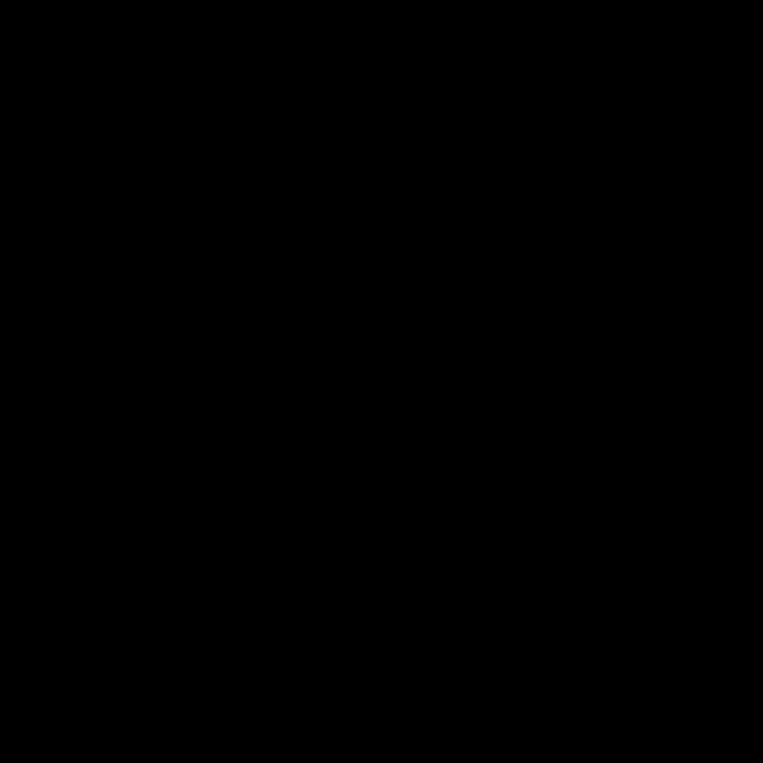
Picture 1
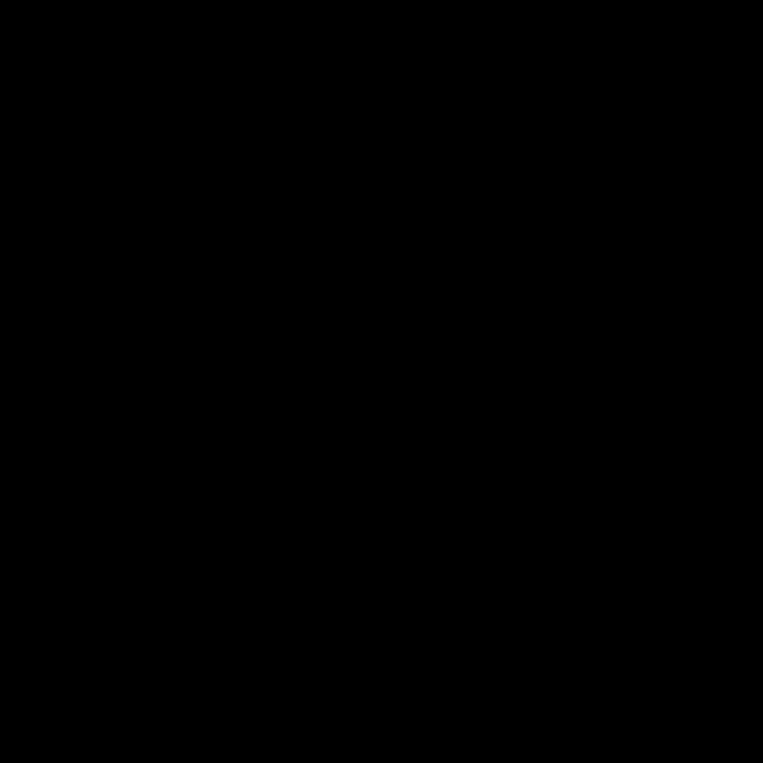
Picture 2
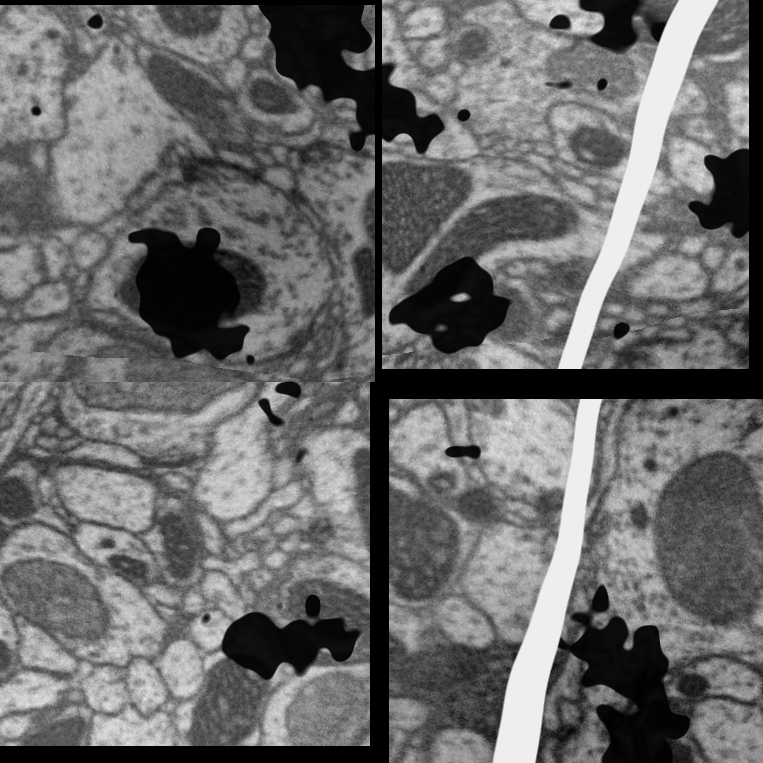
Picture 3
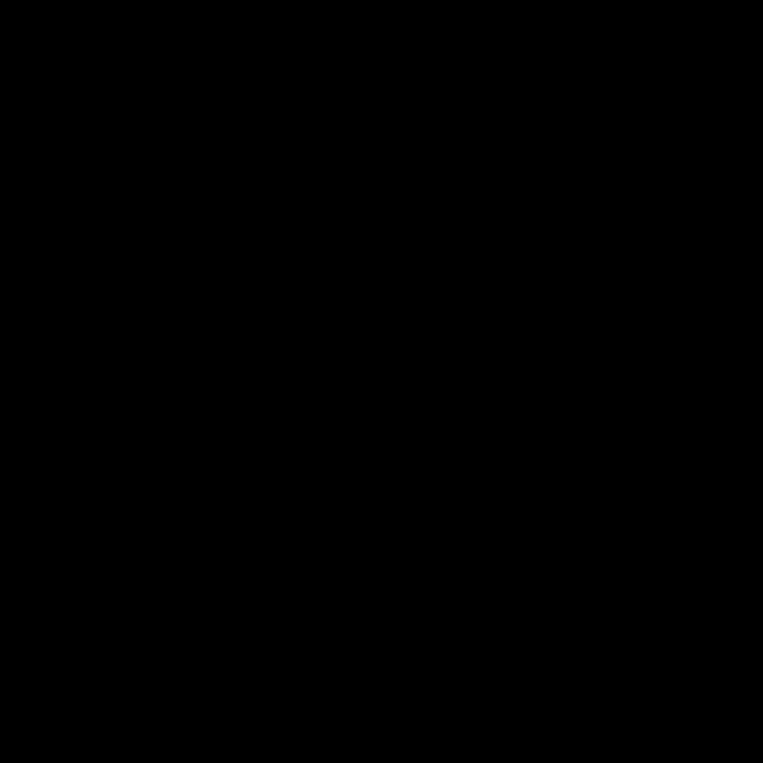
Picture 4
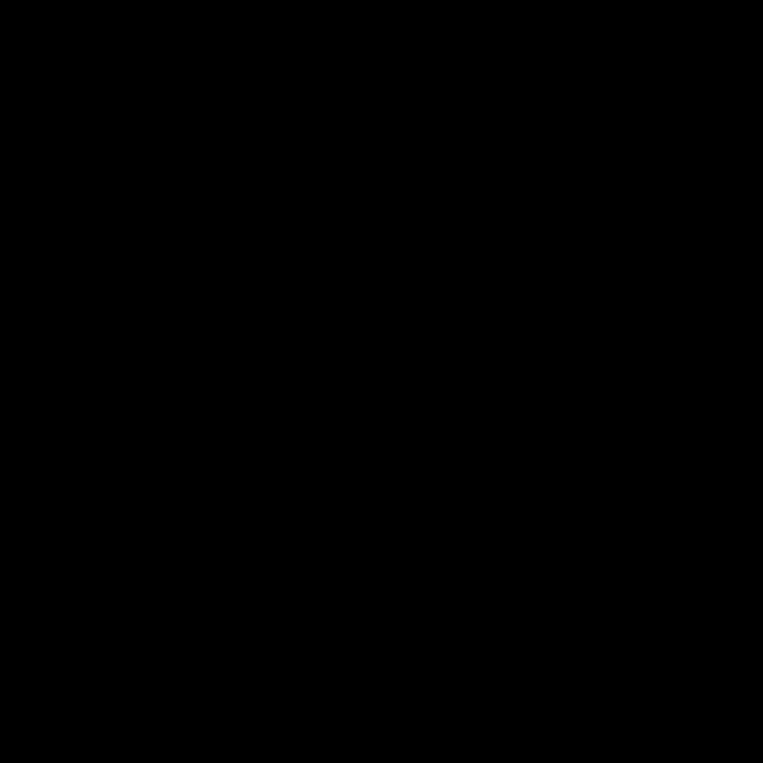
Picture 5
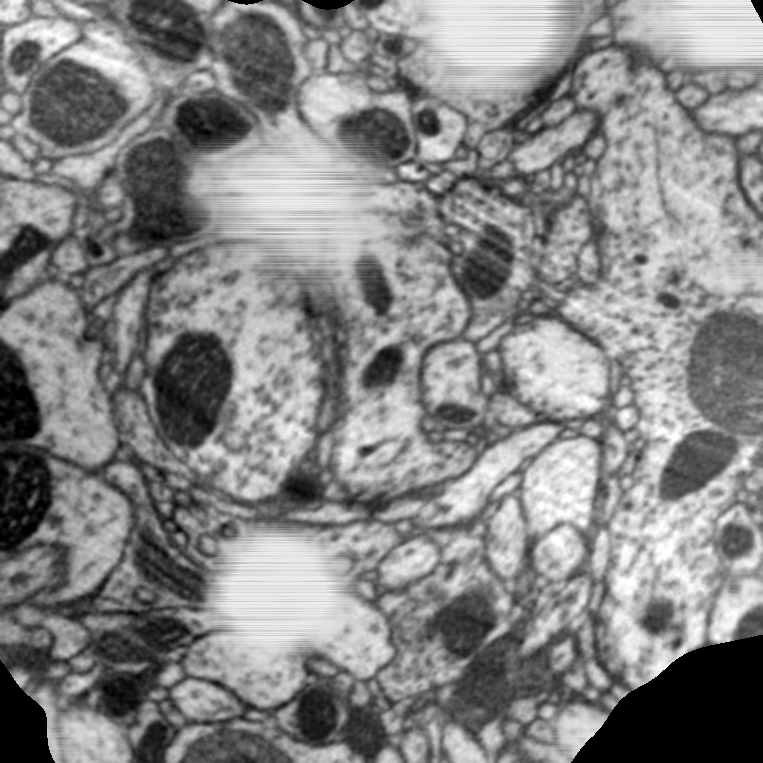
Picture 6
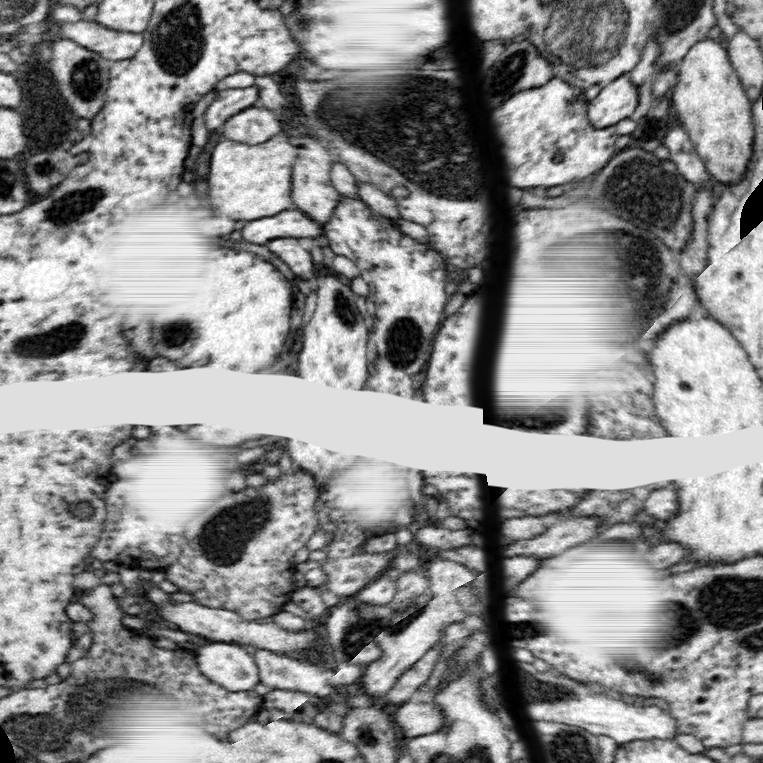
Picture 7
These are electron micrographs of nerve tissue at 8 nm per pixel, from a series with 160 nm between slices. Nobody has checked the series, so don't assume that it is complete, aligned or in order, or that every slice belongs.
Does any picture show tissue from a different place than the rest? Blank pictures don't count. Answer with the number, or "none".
none

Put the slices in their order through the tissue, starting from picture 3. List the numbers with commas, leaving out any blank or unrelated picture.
3, 6, 7

